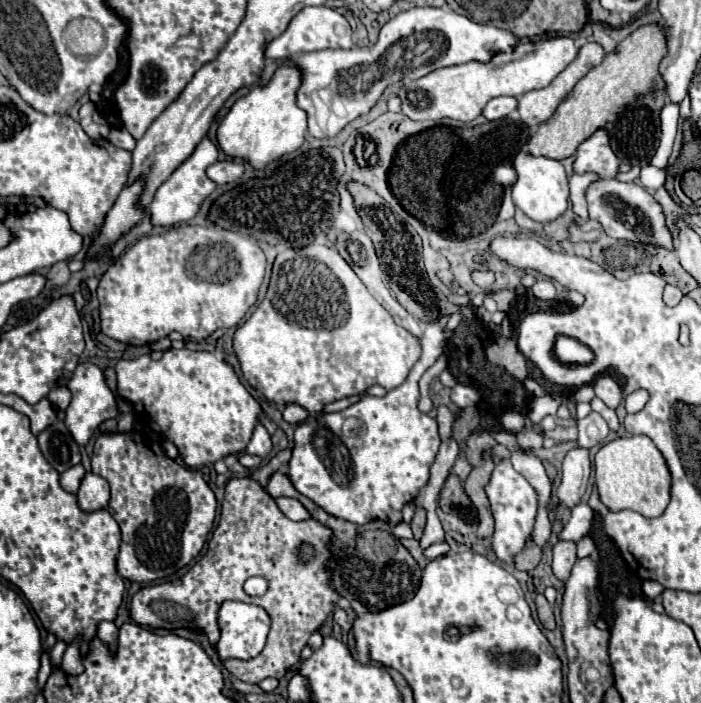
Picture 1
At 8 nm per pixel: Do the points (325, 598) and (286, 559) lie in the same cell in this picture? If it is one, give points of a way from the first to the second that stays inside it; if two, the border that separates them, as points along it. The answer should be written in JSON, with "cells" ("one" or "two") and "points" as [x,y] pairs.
{"cells":"one","points":[[326,597]]}

